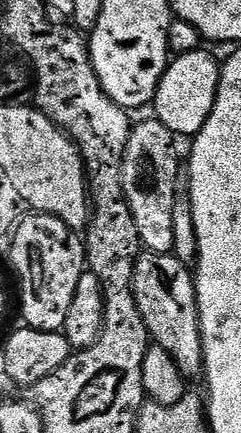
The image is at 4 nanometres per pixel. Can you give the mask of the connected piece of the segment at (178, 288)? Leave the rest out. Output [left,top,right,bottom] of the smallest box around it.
[133,252,203,380]

